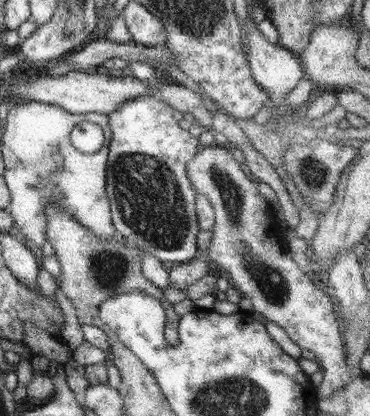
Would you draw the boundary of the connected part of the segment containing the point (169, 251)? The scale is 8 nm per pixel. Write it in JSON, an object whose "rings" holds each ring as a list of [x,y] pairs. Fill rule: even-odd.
{"rings":[[[141,95],[127,100],[119,108],[107,113],[111,128],[108,145],[107,185],[112,222],[121,236],[141,251],[147,251],[163,262],[174,264],[189,262],[200,251],[197,235],[200,231],[196,213],[197,192],[189,181],[188,164],[200,152],[198,137],[181,128],[173,117],[173,107],[151,95]]]}

